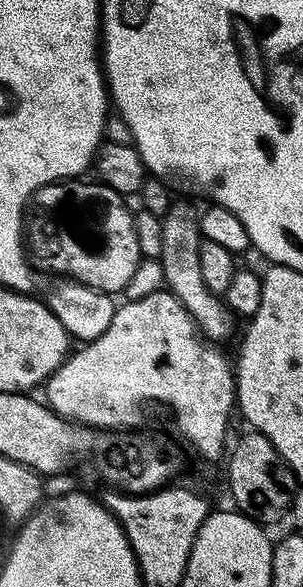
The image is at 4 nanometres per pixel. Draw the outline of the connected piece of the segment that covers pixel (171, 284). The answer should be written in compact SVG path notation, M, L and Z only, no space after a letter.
M172 200L160 223L161 253L158 258L163 268L166 288L186 307L198 325L200 333L219 343L222 342L222 337L227 337L231 333L233 314L221 300L220 294L209 291L209 287L205 287L205 279L201 279L199 215L200 210L194 209L189 202Z

